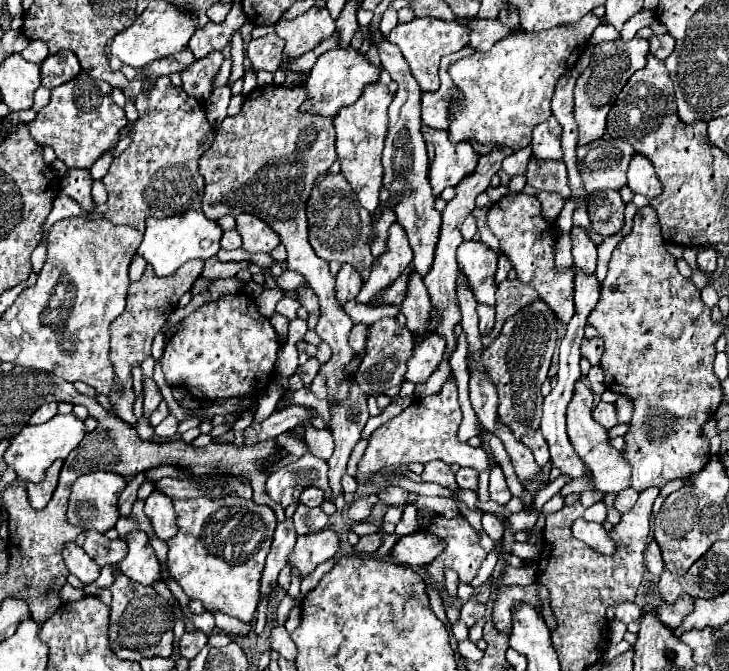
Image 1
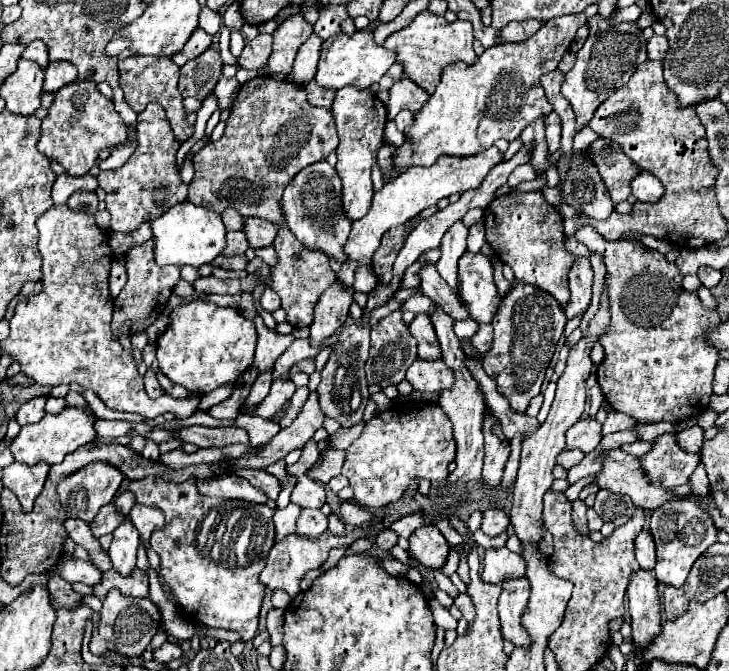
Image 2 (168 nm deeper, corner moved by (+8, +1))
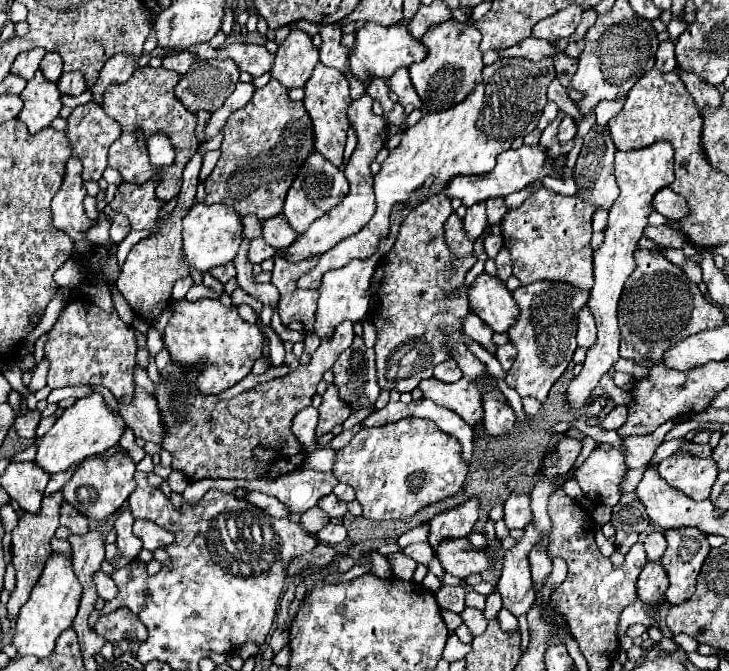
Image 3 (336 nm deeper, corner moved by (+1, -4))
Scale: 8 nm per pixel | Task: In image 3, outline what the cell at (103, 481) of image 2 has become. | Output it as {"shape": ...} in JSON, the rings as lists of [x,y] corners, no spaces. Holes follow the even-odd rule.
{"shape":[[[119,448],[117,454],[113,454],[109,458],[95,456],[95,458],[83,460],[75,468],[73,476],[65,482],[61,492],[63,492],[65,500],[71,506],[75,506],[83,516],[95,518],[95,520],[103,520],[103,518],[115,514],[125,504],[129,494],[135,490],[137,484],[135,484],[133,472],[135,472],[135,462],[131,460],[131,456],[125,450]]]}

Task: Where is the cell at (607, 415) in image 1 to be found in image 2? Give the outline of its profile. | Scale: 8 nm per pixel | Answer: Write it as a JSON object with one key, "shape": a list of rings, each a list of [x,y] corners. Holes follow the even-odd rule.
{"shape":[[[582,417],[576,425],[572,425],[566,433],[566,447],[578,447],[582,453],[590,453],[598,447],[602,439],[602,423],[592,417]]]}

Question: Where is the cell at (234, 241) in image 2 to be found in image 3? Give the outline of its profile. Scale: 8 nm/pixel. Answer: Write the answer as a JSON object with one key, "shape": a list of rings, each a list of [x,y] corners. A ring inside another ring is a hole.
{"shape":[[[257,238],[251,242],[249,246],[249,260],[251,264],[261,264],[267,258],[273,258],[277,254],[277,250],[273,246],[269,246],[263,238]]]}

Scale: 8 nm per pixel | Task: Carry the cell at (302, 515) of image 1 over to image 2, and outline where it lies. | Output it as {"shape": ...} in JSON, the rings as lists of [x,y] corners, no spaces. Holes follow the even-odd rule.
{"shape":[[[302,509],[296,521],[296,533],[302,537],[318,537],[328,529],[328,517],[320,509]]]}

